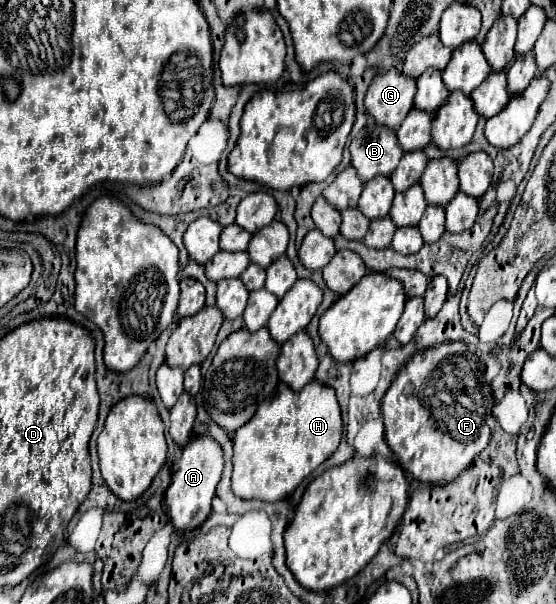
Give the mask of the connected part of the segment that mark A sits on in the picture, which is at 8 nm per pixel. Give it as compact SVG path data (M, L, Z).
M208 435L192 437L192 441L184 447L180 459L172 465L172 483L166 489L166 509L174 529L190 531L200 527L212 511L212 499L216 493L216 485L220 481L224 467L222 447Z

